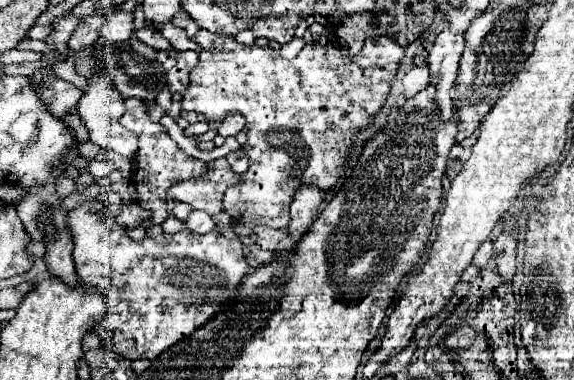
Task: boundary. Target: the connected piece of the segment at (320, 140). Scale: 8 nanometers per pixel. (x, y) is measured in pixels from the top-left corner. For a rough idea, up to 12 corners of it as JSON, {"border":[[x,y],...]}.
{"border":[[201,29],[181,109],[247,121],[223,197],[285,229],[293,191],[331,189],[403,49],[295,59]]}

